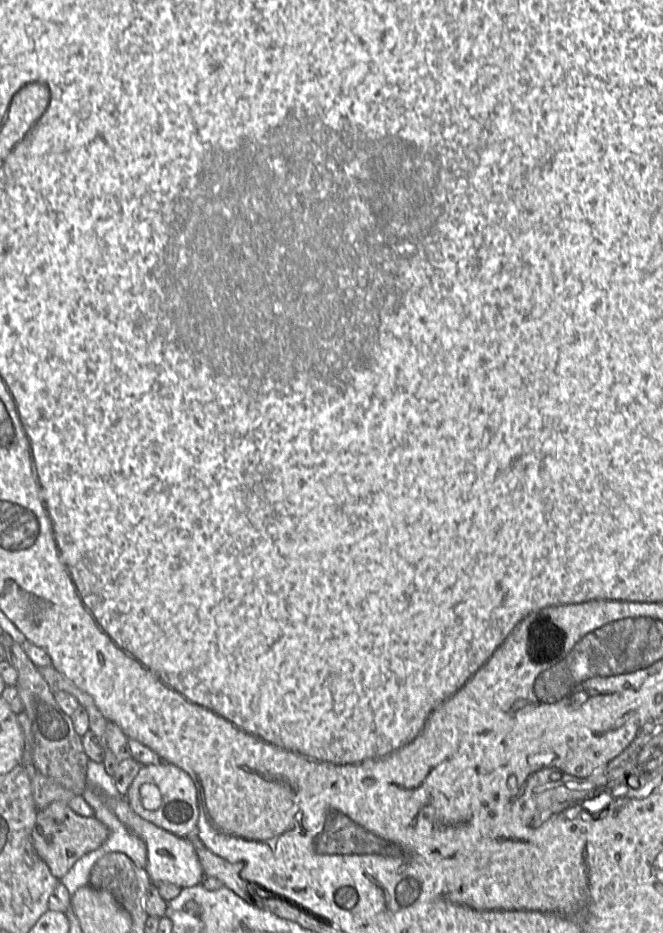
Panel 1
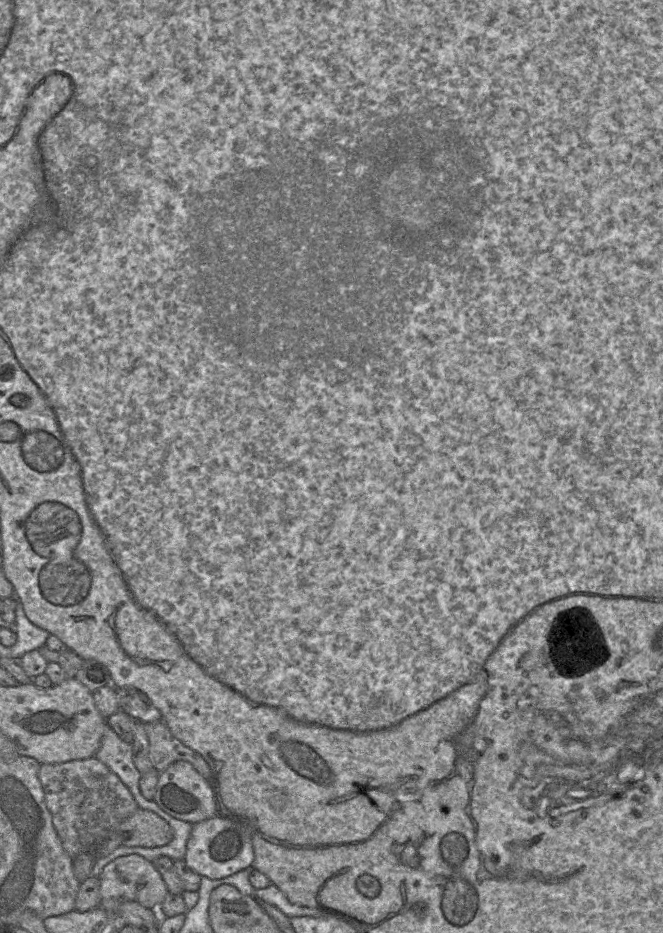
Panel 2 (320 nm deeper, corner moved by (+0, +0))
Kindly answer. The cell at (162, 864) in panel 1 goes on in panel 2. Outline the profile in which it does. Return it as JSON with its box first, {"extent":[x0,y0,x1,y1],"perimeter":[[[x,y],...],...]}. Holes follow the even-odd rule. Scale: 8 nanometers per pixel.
{"extent":[184,814,253,879],"perimeter":[[[216,814],[209,819],[192,824],[184,861],[198,875],[221,879],[250,867],[253,860],[251,835],[241,823]]]}

